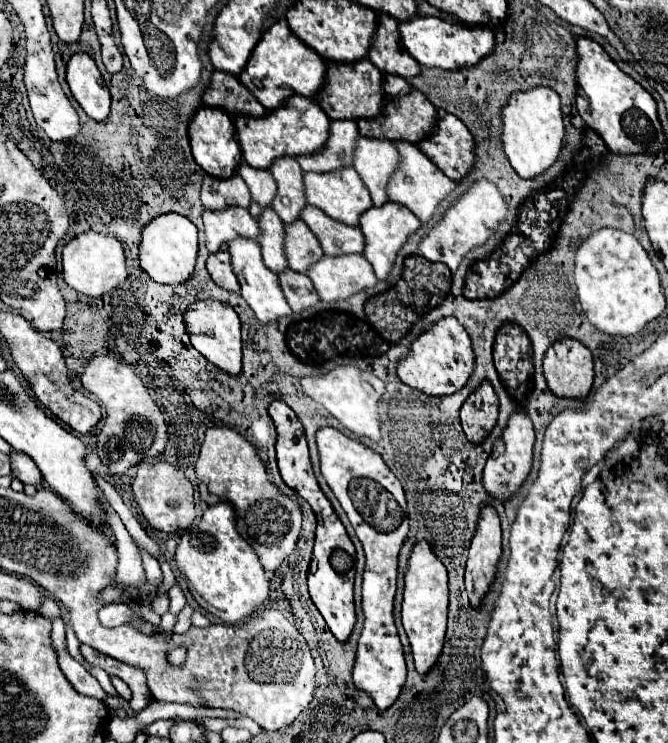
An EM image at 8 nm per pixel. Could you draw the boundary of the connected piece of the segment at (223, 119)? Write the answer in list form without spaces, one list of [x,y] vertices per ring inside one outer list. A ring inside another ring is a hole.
[[[203,105],[203,109],[195,113],[195,121],[191,121],[189,137],[191,137],[193,157],[203,171],[207,171],[213,177],[221,177],[221,179],[231,177],[235,173],[237,165],[241,163],[241,149],[235,139],[235,127],[233,127],[233,119],[229,113],[223,113],[223,109],[211,109]]]

